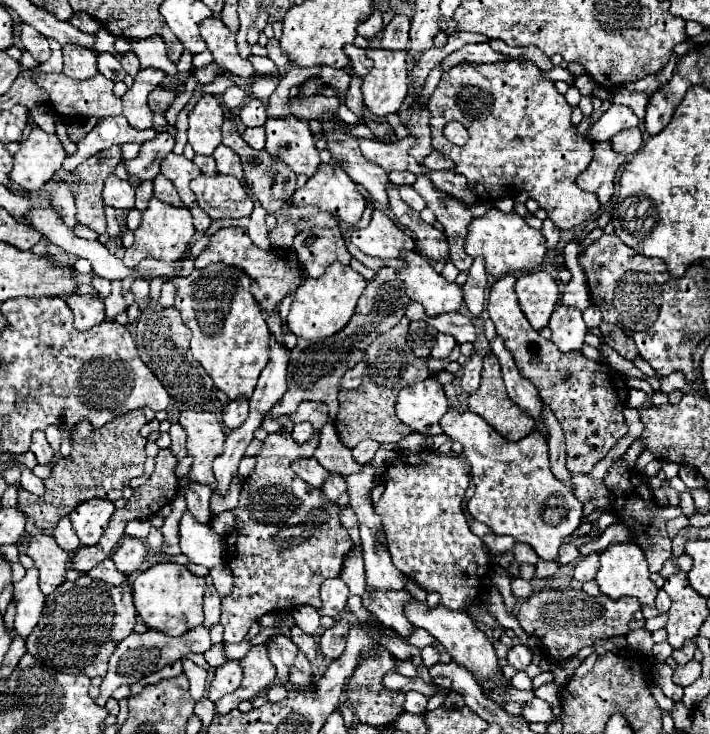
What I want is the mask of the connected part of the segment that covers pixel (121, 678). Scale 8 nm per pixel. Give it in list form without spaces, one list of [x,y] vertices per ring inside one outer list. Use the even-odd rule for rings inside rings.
[[[197,626],[195,630],[189,630],[187,634],[177,636],[177,638],[171,638],[167,634],[159,634],[157,630],[147,630],[145,634],[135,634],[133,632],[123,642],[119,642],[119,646],[115,648],[115,654],[109,660],[107,676],[103,678],[103,682],[99,686],[101,692],[95,698],[95,704],[97,706],[105,706],[107,698],[111,698],[113,690],[117,690],[119,686],[123,686],[123,684],[135,684],[141,678],[145,678],[145,676],[161,670],[163,666],[167,666],[167,664],[171,664],[175,660],[185,658],[191,652],[203,654],[203,652],[207,652],[211,648],[213,648],[213,642],[209,638],[209,628],[205,628],[205,626]]]

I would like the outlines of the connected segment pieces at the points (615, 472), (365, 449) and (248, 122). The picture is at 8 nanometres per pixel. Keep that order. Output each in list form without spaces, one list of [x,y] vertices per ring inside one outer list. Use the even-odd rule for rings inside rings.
[[[617,458],[611,464],[603,482],[605,482],[607,490],[613,494],[609,512],[617,518],[619,524],[623,524],[629,530],[629,536],[631,536],[629,542],[637,544],[645,552],[649,572],[659,572],[663,568],[663,564],[671,558],[671,538],[665,532],[665,524],[667,524],[667,520],[677,518],[677,514],[681,516],[681,508],[675,508],[675,506],[661,508],[655,502],[653,490],[647,486],[647,478],[643,474],[639,474],[635,470],[635,466],[629,466],[623,458]]]
[[[363,440],[363,442],[359,442],[359,444],[357,444],[357,446],[351,450],[353,460],[355,460],[357,464],[367,464],[367,462],[371,462],[371,458],[375,456],[377,448],[379,448],[379,442]]]
[[[249,100],[243,108],[241,108],[241,114],[239,114],[241,122],[249,128],[255,128],[255,126],[263,126],[265,120],[267,120],[267,114],[265,114],[265,108],[259,100]]]

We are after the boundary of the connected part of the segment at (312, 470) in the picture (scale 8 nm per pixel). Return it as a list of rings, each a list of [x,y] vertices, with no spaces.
[[[299,458],[299,460],[291,462],[291,468],[293,468],[293,472],[301,480],[309,482],[315,488],[321,488],[323,482],[325,482],[325,478],[327,478],[327,474],[329,474],[315,458]]]

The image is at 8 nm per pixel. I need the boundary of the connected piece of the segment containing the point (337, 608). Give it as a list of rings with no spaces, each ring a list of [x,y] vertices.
[[[331,578],[327,582],[323,582],[321,586],[321,608],[319,614],[321,616],[331,616],[337,618],[347,604],[349,598],[349,588],[341,578]]]

